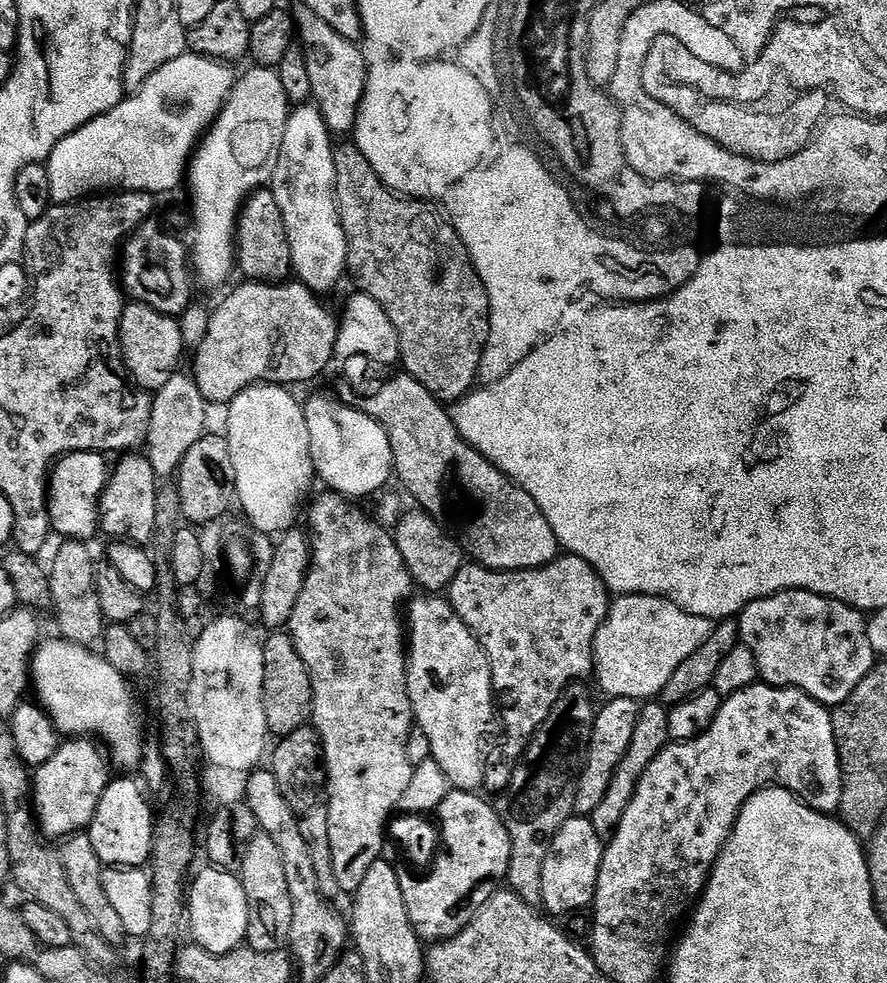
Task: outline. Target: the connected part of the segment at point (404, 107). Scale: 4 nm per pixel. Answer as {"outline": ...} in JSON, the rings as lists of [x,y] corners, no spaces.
{"outline":[[[388,58],[392,60],[380,60],[377,64],[369,63],[368,80],[364,83],[364,96],[360,99],[360,106],[356,109],[356,127],[354,129],[354,143],[360,153],[370,162],[370,166],[378,174],[378,178],[386,187],[391,188],[393,192],[414,200],[423,200],[425,202],[435,201],[437,198],[443,198],[455,184],[466,174],[476,171],[489,159],[491,154],[490,132],[488,130],[488,120],[491,114],[491,100],[486,94],[486,90],[474,75],[468,73],[459,62],[447,64],[444,58],[433,58],[423,62],[411,58]]]}

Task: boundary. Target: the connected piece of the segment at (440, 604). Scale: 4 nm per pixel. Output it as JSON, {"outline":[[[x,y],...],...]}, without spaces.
{"outline":[[[420,594],[406,608],[406,655],[412,718],[415,727],[420,728],[430,742],[431,760],[442,766],[442,774],[446,774],[453,789],[476,792],[484,782],[484,735],[491,730],[492,720],[494,724],[492,671],[482,646],[476,641],[476,635],[456,617],[447,599],[436,594]]]}

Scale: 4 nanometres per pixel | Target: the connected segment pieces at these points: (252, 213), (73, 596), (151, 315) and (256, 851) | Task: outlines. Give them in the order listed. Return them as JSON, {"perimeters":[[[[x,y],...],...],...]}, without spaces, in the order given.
{"perimeters":[[[[271,187],[257,188],[240,207],[240,217],[236,220],[234,264],[244,275],[243,279],[254,284],[282,284],[293,275],[286,225]]],[[[65,539],[64,545],[56,552],[50,564],[50,590],[52,591],[52,608],[56,612],[56,624],[60,627],[59,635],[72,644],[96,646],[101,643],[106,627],[102,606],[98,606],[96,593],[96,564],[87,543]]],[[[125,303],[124,313],[120,319],[120,359],[124,362],[125,373],[139,391],[155,394],[162,390],[166,382],[170,381],[181,367],[180,355],[183,354],[184,348],[186,349],[186,341],[177,317],[158,314],[158,310],[150,310],[150,306],[145,304]]],[[[257,831],[244,855],[239,873],[242,886],[248,899],[248,938],[247,947],[256,952],[279,952],[287,945],[292,921],[290,906],[290,890],[286,890],[286,870],[282,870],[282,854],[278,854],[278,846],[262,831]]]]}

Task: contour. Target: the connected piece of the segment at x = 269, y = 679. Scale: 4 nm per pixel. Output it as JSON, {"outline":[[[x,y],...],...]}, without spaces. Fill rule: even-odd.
{"outline":[[[276,630],[263,641],[265,683],[263,684],[264,712],[269,733],[283,738],[305,727],[312,717],[313,688],[308,667],[297,654],[292,637],[285,631]]]}

